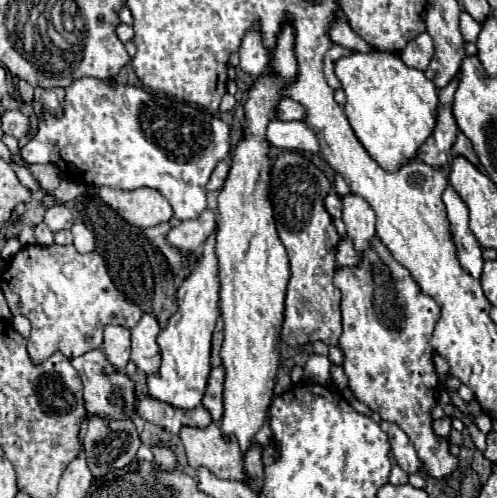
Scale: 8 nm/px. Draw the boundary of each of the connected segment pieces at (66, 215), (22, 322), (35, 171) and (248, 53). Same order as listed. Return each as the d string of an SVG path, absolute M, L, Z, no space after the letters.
M52 205L46 209L44 223L50 227L50 231L56 233L62 229L70 229L74 225L74 217L66 205Z
M16 315L16 317L12 317L10 325L12 325L14 331L18 331L24 339L30 337L30 321L28 321L24 315Z
M28 165L28 169L38 179L42 191L52 191L58 187L58 171L54 165Z
M250 29L244 39L242 39L242 45L240 45L240 67L252 75L252 77L258 77L266 71L268 67L268 49L266 45L262 43L262 31L258 29Z

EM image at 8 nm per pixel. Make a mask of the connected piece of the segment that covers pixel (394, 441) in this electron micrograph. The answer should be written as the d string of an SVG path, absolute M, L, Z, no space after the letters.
M382 421L380 427L382 427L382 431L388 435L388 439L390 439L392 455L394 455L396 463L398 463L408 475L420 473L422 461L418 459L416 449L414 449L414 445L410 443L410 439L406 437L406 433L404 433L396 423L390 423L390 421Z

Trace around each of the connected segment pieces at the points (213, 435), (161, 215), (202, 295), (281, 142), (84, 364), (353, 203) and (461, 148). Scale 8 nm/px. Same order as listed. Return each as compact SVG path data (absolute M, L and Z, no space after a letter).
M212 423L204 429L182 427L180 439L192 469L206 467L218 479L248 481L244 471L244 455L238 447L238 441L234 435L224 435L218 425Z
M100 187L98 197L118 211L130 225L140 229L160 225L172 217L170 203L156 189L140 187L134 191L116 191L110 187Z
M214 235L206 241L202 261L194 273L182 281L178 289L178 311L170 317L168 327L158 335L160 349L160 369L154 377L146 379L148 395L168 403L170 407L194 409L202 403L210 375L210 349L212 349L212 331L218 319L218 267L214 255Z
M274 119L268 125L266 137L272 147L288 149L288 151L302 151L302 153L320 153L318 135L314 135L312 127L306 127L304 121L278 121Z
M102 349L88 351L82 357L72 359L74 369L80 373L82 385L84 385L84 409L86 409L86 419L90 415L102 415L102 419L130 419L136 403L136 385L132 377L128 377L122 371L116 371L116 367L106 359Z
M354 193L340 197L340 201L342 201L342 221L346 225L346 233L352 239L354 249L362 253L368 247L368 241L376 235L374 211L360 195Z
M458 133L458 139L456 139L456 143L452 145L452 155L462 155L462 157L466 157L472 165L478 167L478 157L476 157L476 153L472 151L472 143L470 143L468 137L464 137L462 133Z

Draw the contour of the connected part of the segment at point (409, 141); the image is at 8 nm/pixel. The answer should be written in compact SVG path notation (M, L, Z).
M354 51L336 63L336 77L342 83L342 89L346 93L346 105L344 113L350 121L350 127L354 129L358 141L364 145L364 149L370 153L372 159L376 159L384 169L396 171L402 163L412 159L416 155L416 149L426 141L426 137L432 133L436 123L436 105L438 105L438 89L436 85L426 79L426 75L418 69L410 69L402 63L402 59L388 51L370 51L360 53Z

